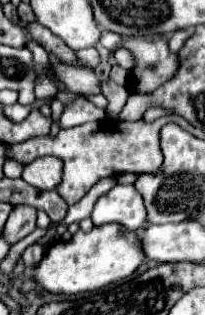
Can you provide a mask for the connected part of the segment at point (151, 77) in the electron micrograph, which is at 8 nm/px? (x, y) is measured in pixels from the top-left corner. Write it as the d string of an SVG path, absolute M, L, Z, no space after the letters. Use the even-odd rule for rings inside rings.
M105 31L101 33L101 45L107 51L117 51L117 49L127 49L133 59L135 59L135 67L131 69L131 75L135 75L135 81L131 79L131 93L153 93L157 87L161 87L161 83L167 83L169 79L173 79L173 75L177 75L177 67L181 67L181 63L177 63L177 53L169 51L169 35L153 35L153 37L131 37L127 41L123 41L117 33Z

